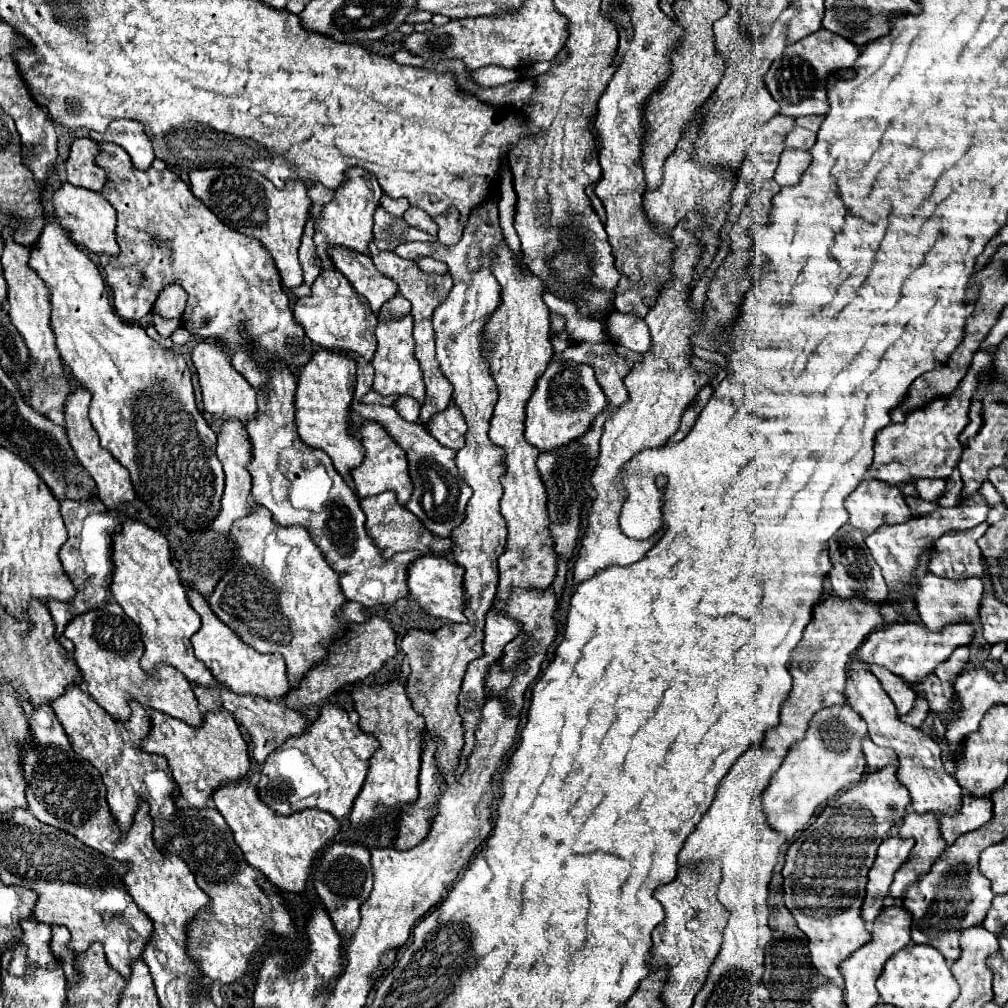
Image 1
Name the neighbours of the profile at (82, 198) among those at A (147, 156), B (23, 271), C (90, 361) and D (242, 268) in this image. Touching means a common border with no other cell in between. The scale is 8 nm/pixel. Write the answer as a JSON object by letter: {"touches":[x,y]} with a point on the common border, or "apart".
{"A":"apart","B":"apart","C":{"touches":[67,230]},"D":{"touches":[114,228]}}

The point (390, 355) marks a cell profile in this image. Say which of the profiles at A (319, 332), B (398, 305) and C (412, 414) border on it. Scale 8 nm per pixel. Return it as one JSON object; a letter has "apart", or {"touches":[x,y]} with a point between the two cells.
{"A":{"touches":[376,340]},"B":{"touches":[394,319]},"C":{"touches":[410,396]}}

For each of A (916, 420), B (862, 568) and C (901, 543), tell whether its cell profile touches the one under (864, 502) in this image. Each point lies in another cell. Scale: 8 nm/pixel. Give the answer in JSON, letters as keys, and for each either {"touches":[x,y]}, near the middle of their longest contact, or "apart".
{"A":{"touches":[884,481]},"B":{"touches":[857,527]},"C":{"touches":[889,523]}}

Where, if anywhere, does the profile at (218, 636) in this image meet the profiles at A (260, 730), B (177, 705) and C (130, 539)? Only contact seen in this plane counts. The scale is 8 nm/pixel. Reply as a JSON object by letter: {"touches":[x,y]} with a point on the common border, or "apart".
{"A":{"touches":[247,694]},"B":"apart","C":{"touches":[195,634]}}

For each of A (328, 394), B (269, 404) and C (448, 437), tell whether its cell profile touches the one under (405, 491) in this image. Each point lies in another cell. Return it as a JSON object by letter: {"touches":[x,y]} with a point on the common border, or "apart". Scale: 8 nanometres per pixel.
{"A":{"touches":[361,461]},"B":{"touches":[357,493]},"C":"apart"}

